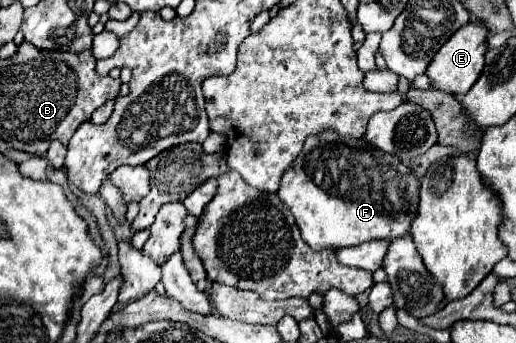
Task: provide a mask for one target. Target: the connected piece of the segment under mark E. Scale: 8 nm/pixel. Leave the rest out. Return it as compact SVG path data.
M481 22L465 24L439 48L439 52L433 56L431 64L427 66L425 74L431 80L431 88L449 94L467 94L483 70L485 52L487 52L487 28Z

